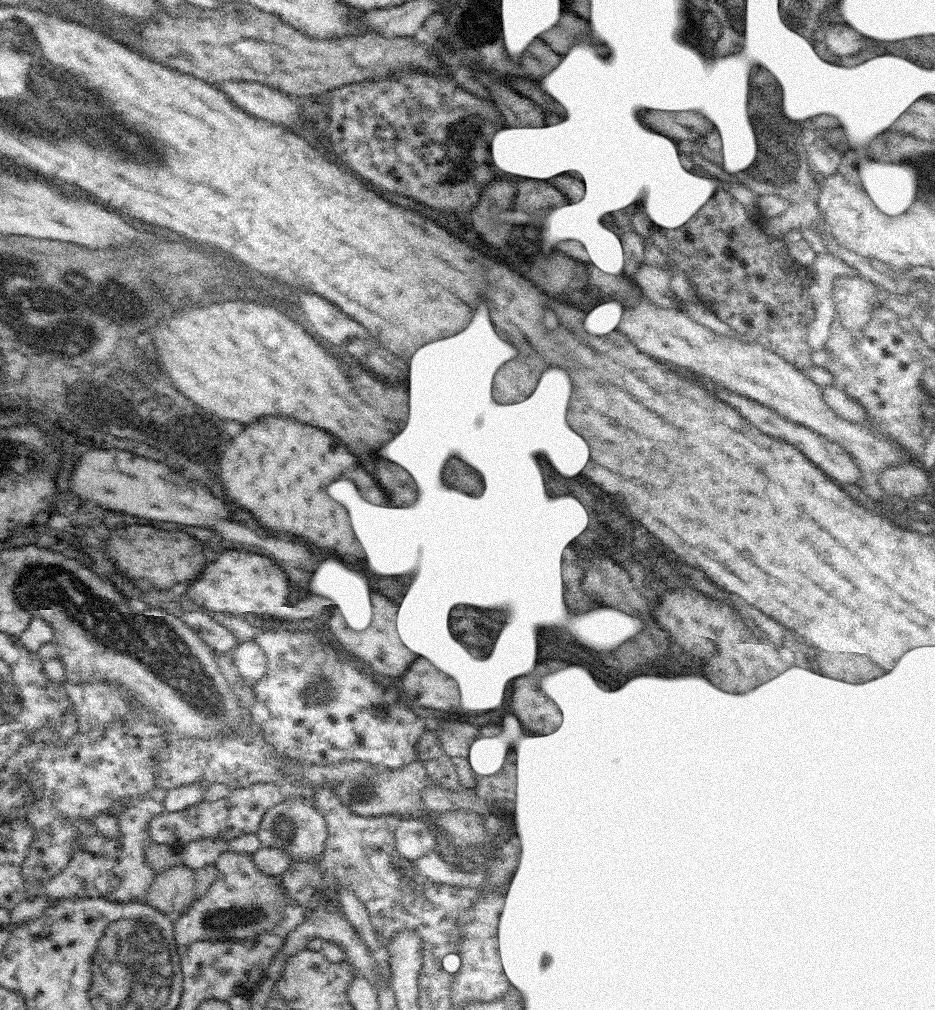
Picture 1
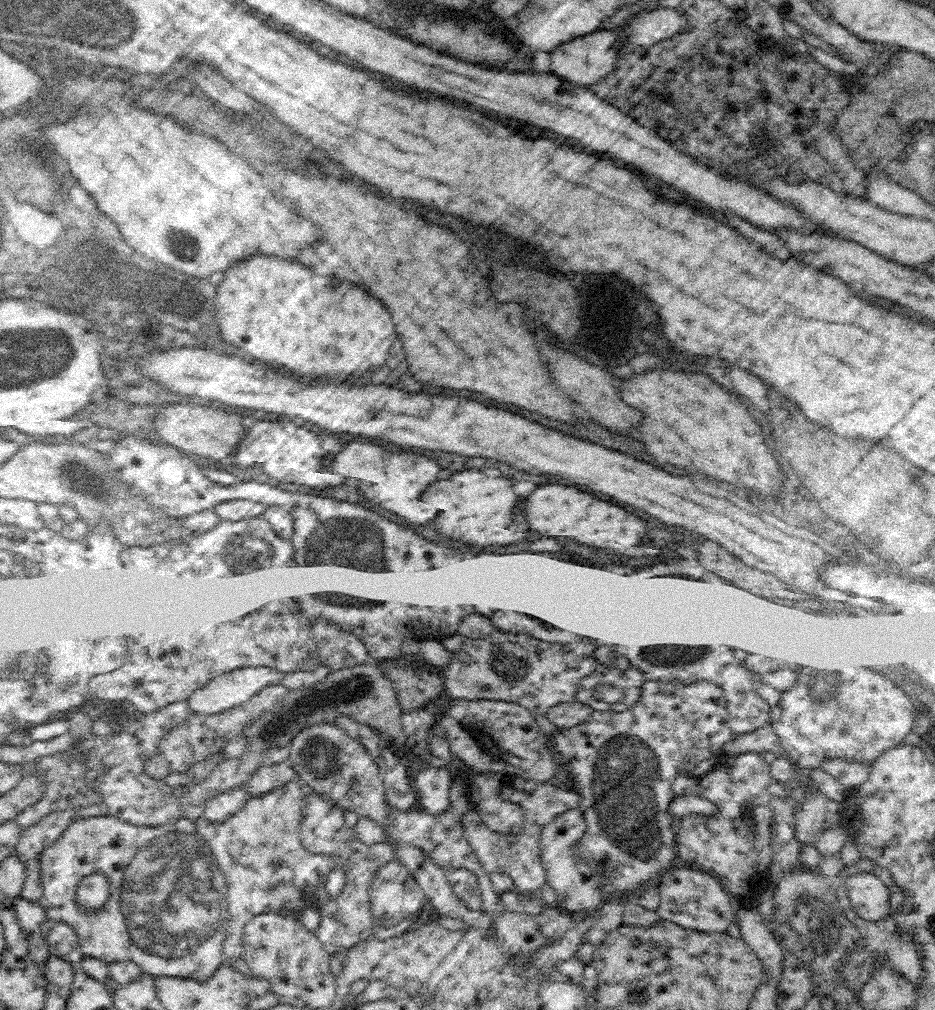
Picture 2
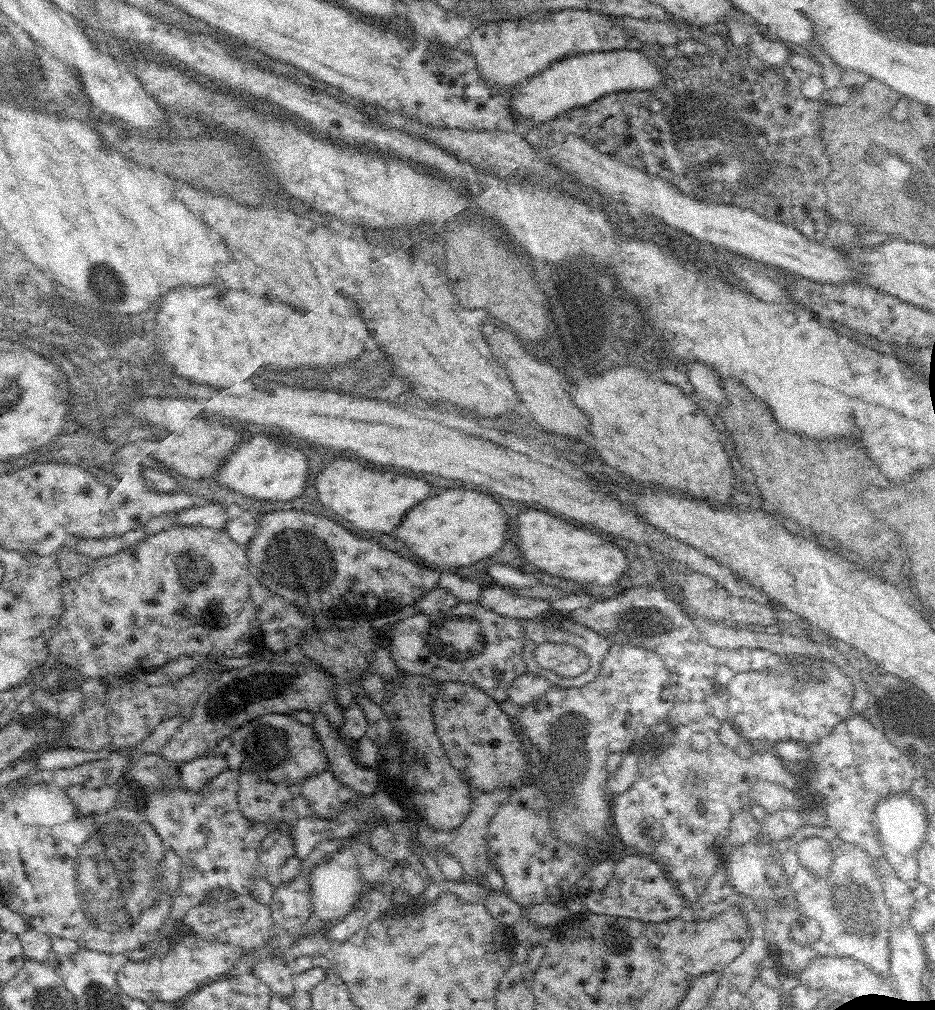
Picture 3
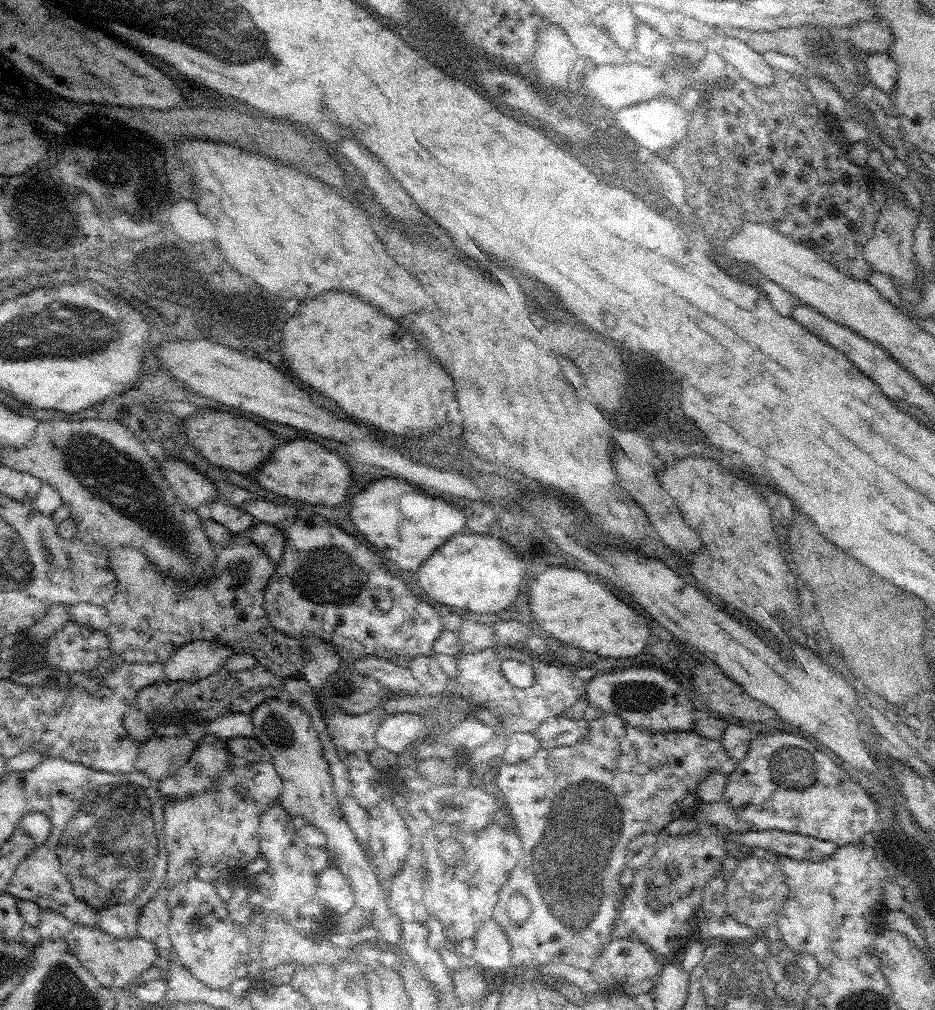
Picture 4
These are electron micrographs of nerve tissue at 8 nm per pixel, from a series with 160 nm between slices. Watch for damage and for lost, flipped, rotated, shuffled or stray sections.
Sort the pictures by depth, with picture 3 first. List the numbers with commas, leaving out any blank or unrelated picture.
3, 2, 4, 1

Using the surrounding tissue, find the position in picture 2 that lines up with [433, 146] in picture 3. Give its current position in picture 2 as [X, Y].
[493, 103]

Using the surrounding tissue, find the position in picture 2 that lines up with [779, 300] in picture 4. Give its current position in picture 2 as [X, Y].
[724, 208]

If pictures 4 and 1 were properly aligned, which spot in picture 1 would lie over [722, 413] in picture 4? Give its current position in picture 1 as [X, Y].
[692, 524]

